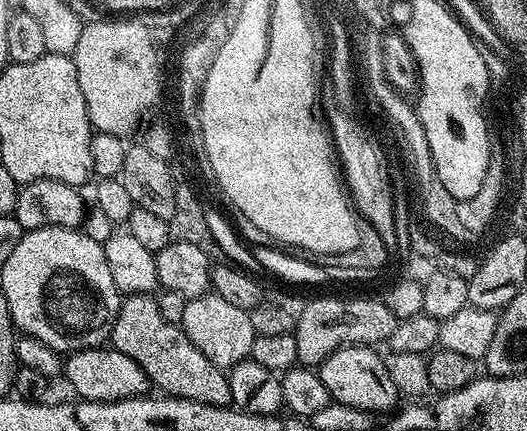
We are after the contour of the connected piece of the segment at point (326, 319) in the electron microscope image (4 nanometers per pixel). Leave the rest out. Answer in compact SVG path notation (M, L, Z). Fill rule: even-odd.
M314 299L296 315L292 332L298 350L298 363L317 368L341 347L385 344L392 337L399 319L378 299Z

